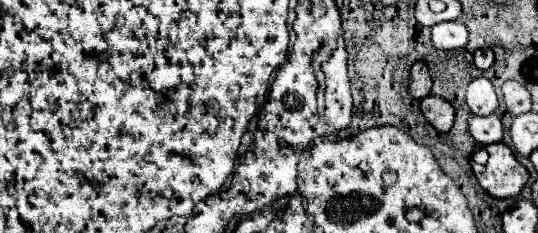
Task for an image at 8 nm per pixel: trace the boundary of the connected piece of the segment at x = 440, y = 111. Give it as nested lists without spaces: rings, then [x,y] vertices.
[[[429,94],[421,100],[421,110],[423,116],[431,122],[433,128],[437,128],[439,132],[447,132],[453,128],[455,122],[455,108],[451,106],[451,102],[447,104],[447,100],[443,100],[441,96]]]

